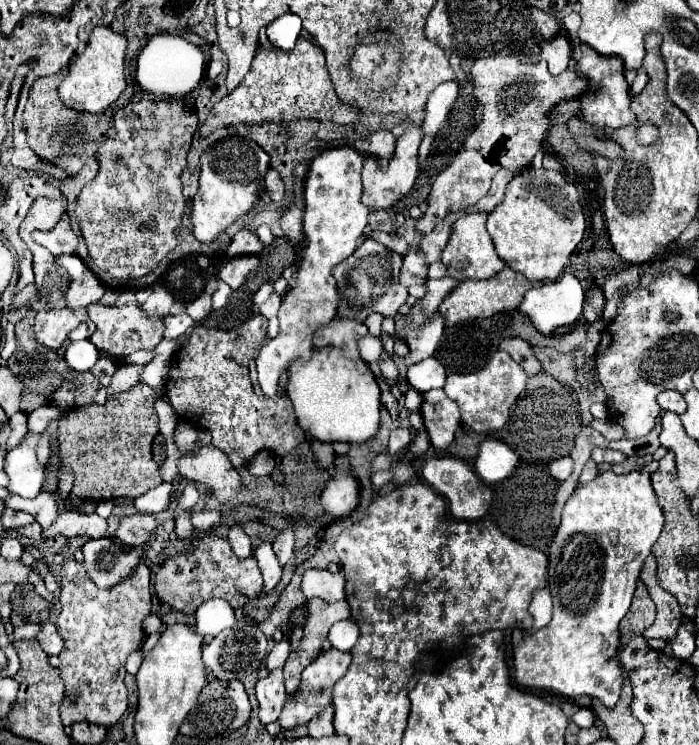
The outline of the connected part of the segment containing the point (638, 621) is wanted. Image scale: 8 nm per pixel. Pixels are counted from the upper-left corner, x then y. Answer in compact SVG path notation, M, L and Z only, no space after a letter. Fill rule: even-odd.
M638 581L630 611L620 621L620 643L626 643L634 633L642 633L654 623L654 601L642 581Z

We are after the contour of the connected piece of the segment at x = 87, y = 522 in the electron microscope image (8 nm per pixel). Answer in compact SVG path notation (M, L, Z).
M62 511L58 515L58 519L42 533L44 533L44 537L84 535L88 539L106 539L108 537L107 520L102 519L98 513L84 515L84 513L76 513L76 511Z

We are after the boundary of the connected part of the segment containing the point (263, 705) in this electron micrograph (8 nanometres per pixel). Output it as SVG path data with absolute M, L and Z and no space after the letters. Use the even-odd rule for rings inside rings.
M282 669L270 671L266 679L260 679L256 683L256 699L260 703L260 721L264 725L276 721L284 709L286 691L284 691L284 679Z

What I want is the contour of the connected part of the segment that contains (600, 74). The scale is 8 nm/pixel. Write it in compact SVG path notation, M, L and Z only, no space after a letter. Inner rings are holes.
M582 45L582 59L578 61L576 65L576 71L588 79L590 83L590 91L580 97L580 103L582 103L582 109L580 109L580 115L592 123L596 129L604 129L604 131L610 131L610 129L620 129L620 127L626 127L626 125L632 125L636 123L636 117L634 113L630 111L630 87L624 79L624 65L622 65L622 59L620 57L606 57L606 55L600 55L596 53L590 45Z

